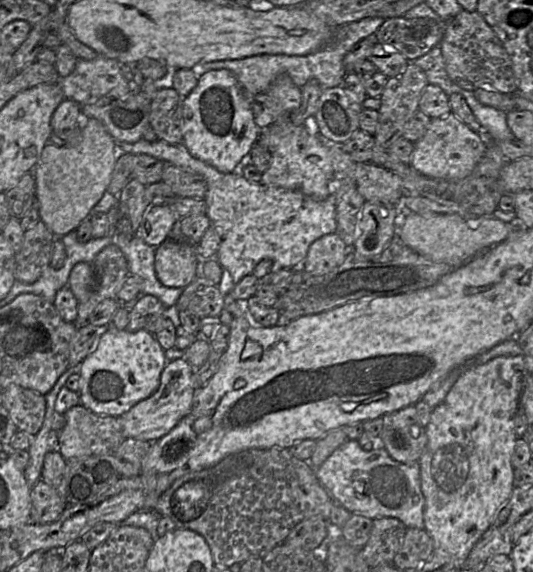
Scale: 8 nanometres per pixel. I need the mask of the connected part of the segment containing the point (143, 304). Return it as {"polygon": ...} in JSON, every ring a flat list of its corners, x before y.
{"polygon":[[144,295,132,308,129,316,130,321,126,330,146,330,155,334,162,329,162,321,171,316,171,309,167,309,155,296]]}

